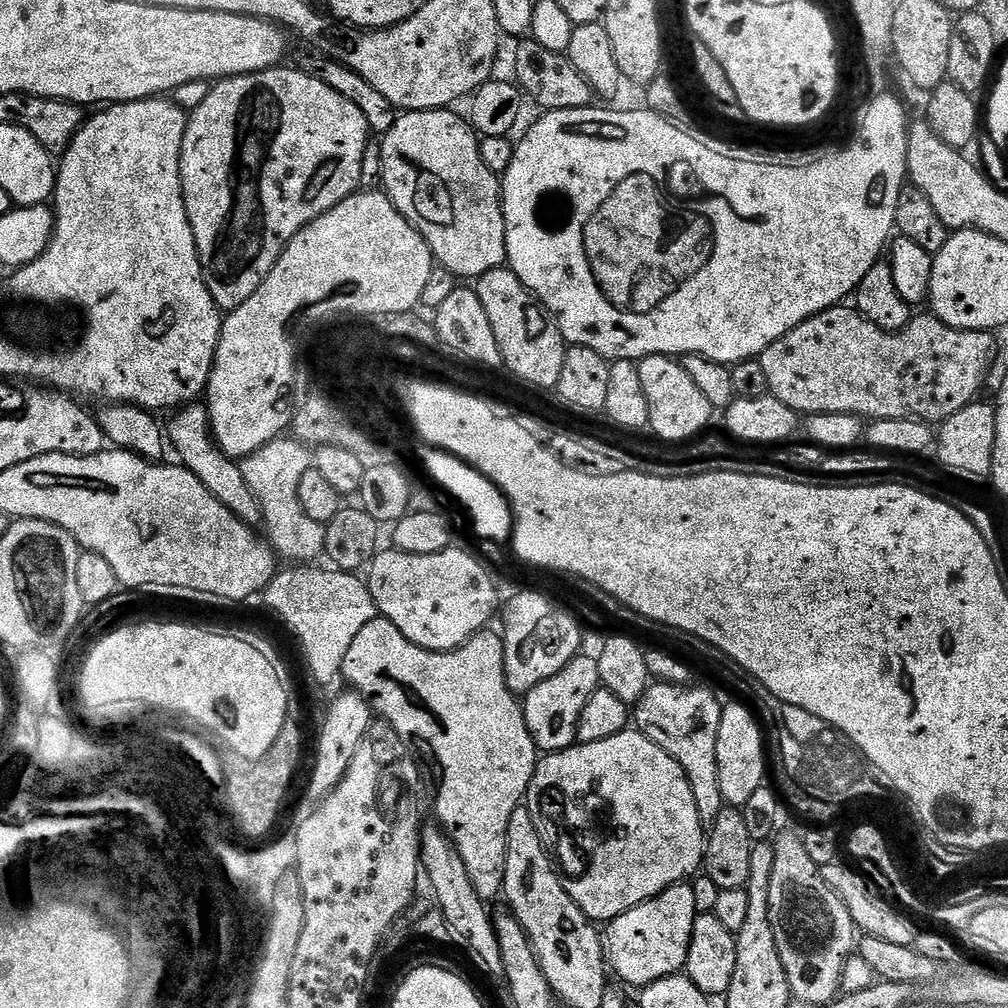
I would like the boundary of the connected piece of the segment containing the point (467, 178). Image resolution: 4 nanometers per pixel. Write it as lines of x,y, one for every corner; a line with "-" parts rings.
434,108
430,112
405,111
403,114
397,115
392,129
379,141
379,146
382,150
380,179
382,181
383,191
392,200
393,206
411,222
414,230
418,230
418,234
422,234
422,238
430,246
433,261
439,267
453,272
457,278
464,278
464,276
479,278
479,276
486,274
490,270
505,267
508,259
508,251
506,250
506,222
504,221
504,202
502,199
502,180
497,173
491,172
488,169
486,162
482,162
480,140
471,123
461,113
460,117
458,113
452,111
456,110

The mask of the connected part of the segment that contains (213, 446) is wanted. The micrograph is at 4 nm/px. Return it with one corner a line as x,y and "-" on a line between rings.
193,402
185,404
183,408
175,413
176,416
166,424
166,440
174,451
180,455
179,463
192,471
194,478
236,515
243,524
253,526
261,523
260,507
258,498
250,491
250,486
246,486
246,478
242,478
240,464
231,456
227,456
224,451
212,439
212,423
208,417
208,405
204,402

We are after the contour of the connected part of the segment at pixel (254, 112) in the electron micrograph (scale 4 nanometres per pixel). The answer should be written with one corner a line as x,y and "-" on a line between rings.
277,66
268,68
265,72
229,76
226,80
215,81
209,87
202,106
198,106
189,115
186,134
182,138
180,181
182,182
186,214
190,218
190,226
194,230
194,242
200,255
204,281
214,302
224,314
233,312
238,306
242,306
242,302
246,302
246,298
250,298
250,294
254,294
254,290
258,290
258,286
262,286
266,274
270,274
270,270
274,270
282,250
286,250
286,246
292,241
294,234
301,232
306,225
314,222
314,218
326,214
326,210
338,206
338,202
342,202
361,187
363,152
370,141
370,129
366,118
362,118
362,110
358,110
358,106
354,106
354,102
342,98
342,94
338,94
338,90
330,90
330,86
326,86
326,82
318,82
318,78
307,76
299,67
284,67

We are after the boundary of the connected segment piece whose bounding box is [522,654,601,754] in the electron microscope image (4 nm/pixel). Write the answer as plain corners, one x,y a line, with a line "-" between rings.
577,654
561,672
554,674
554,678
546,678
546,682
534,686
534,690
523,697
526,726
541,753
561,752
563,748
571,748
576,743
578,717
582,715
582,706
586,706
586,698
590,698
590,694
601,687
596,656
584,655

